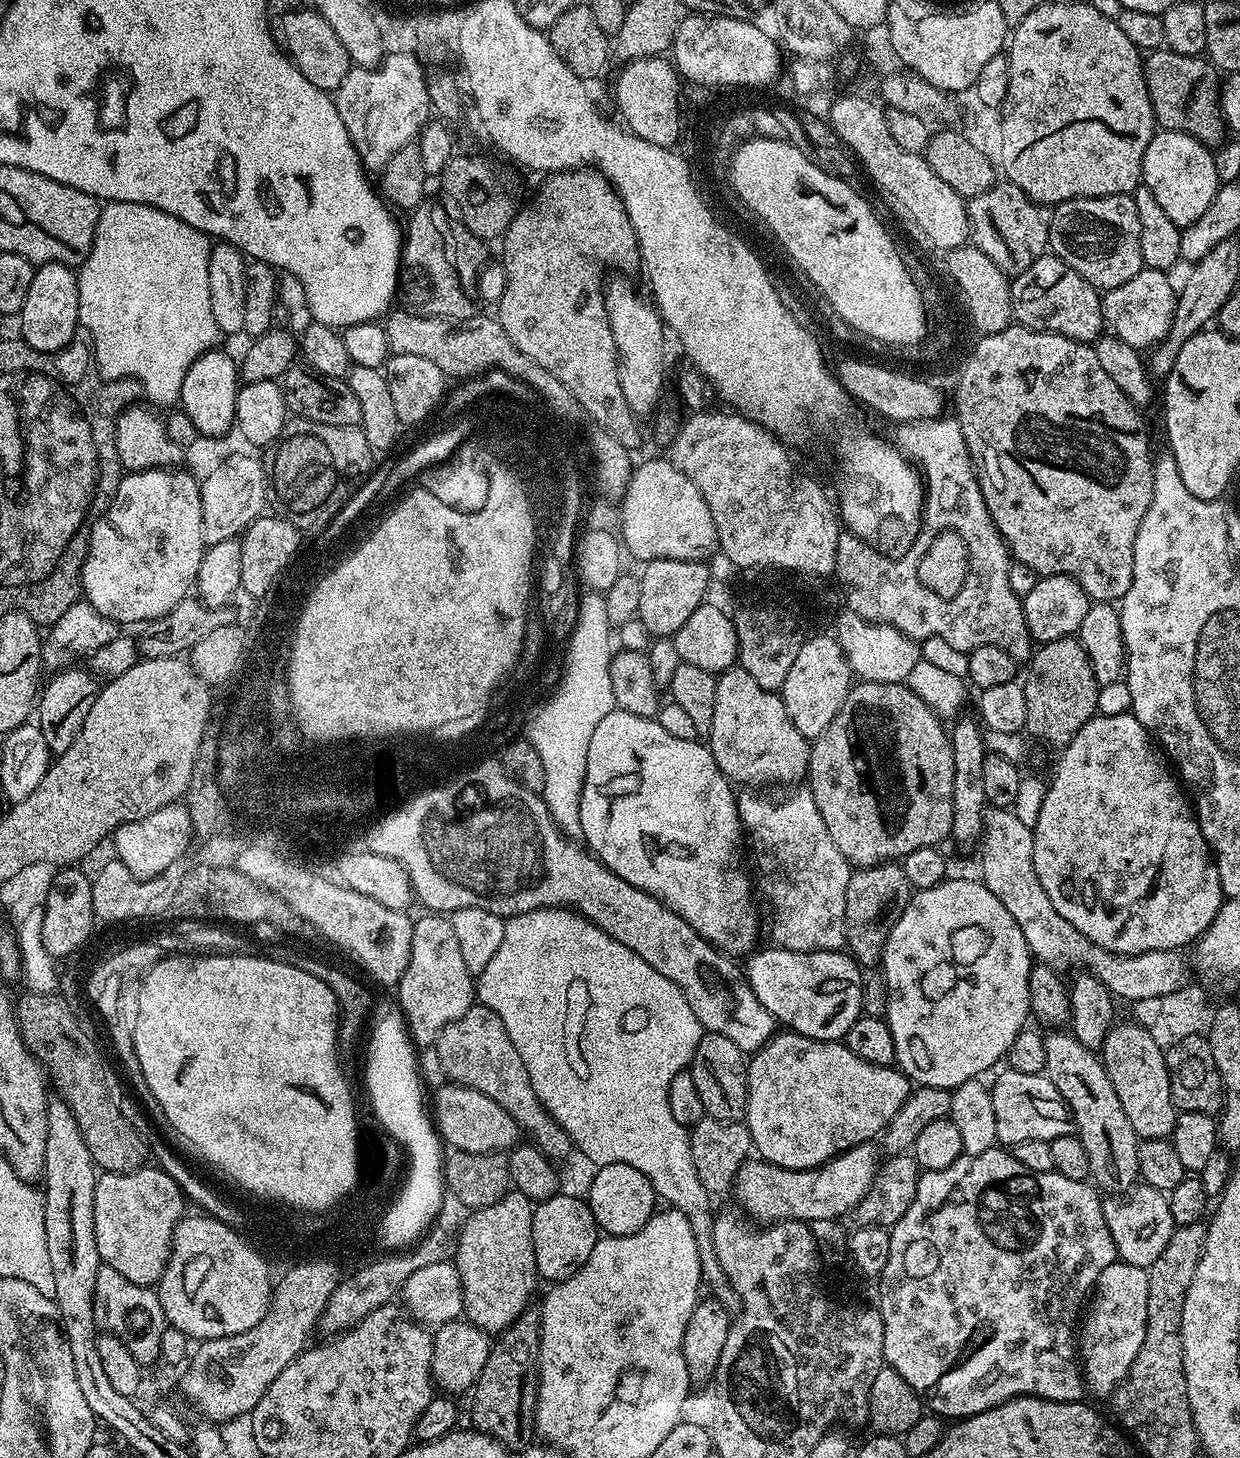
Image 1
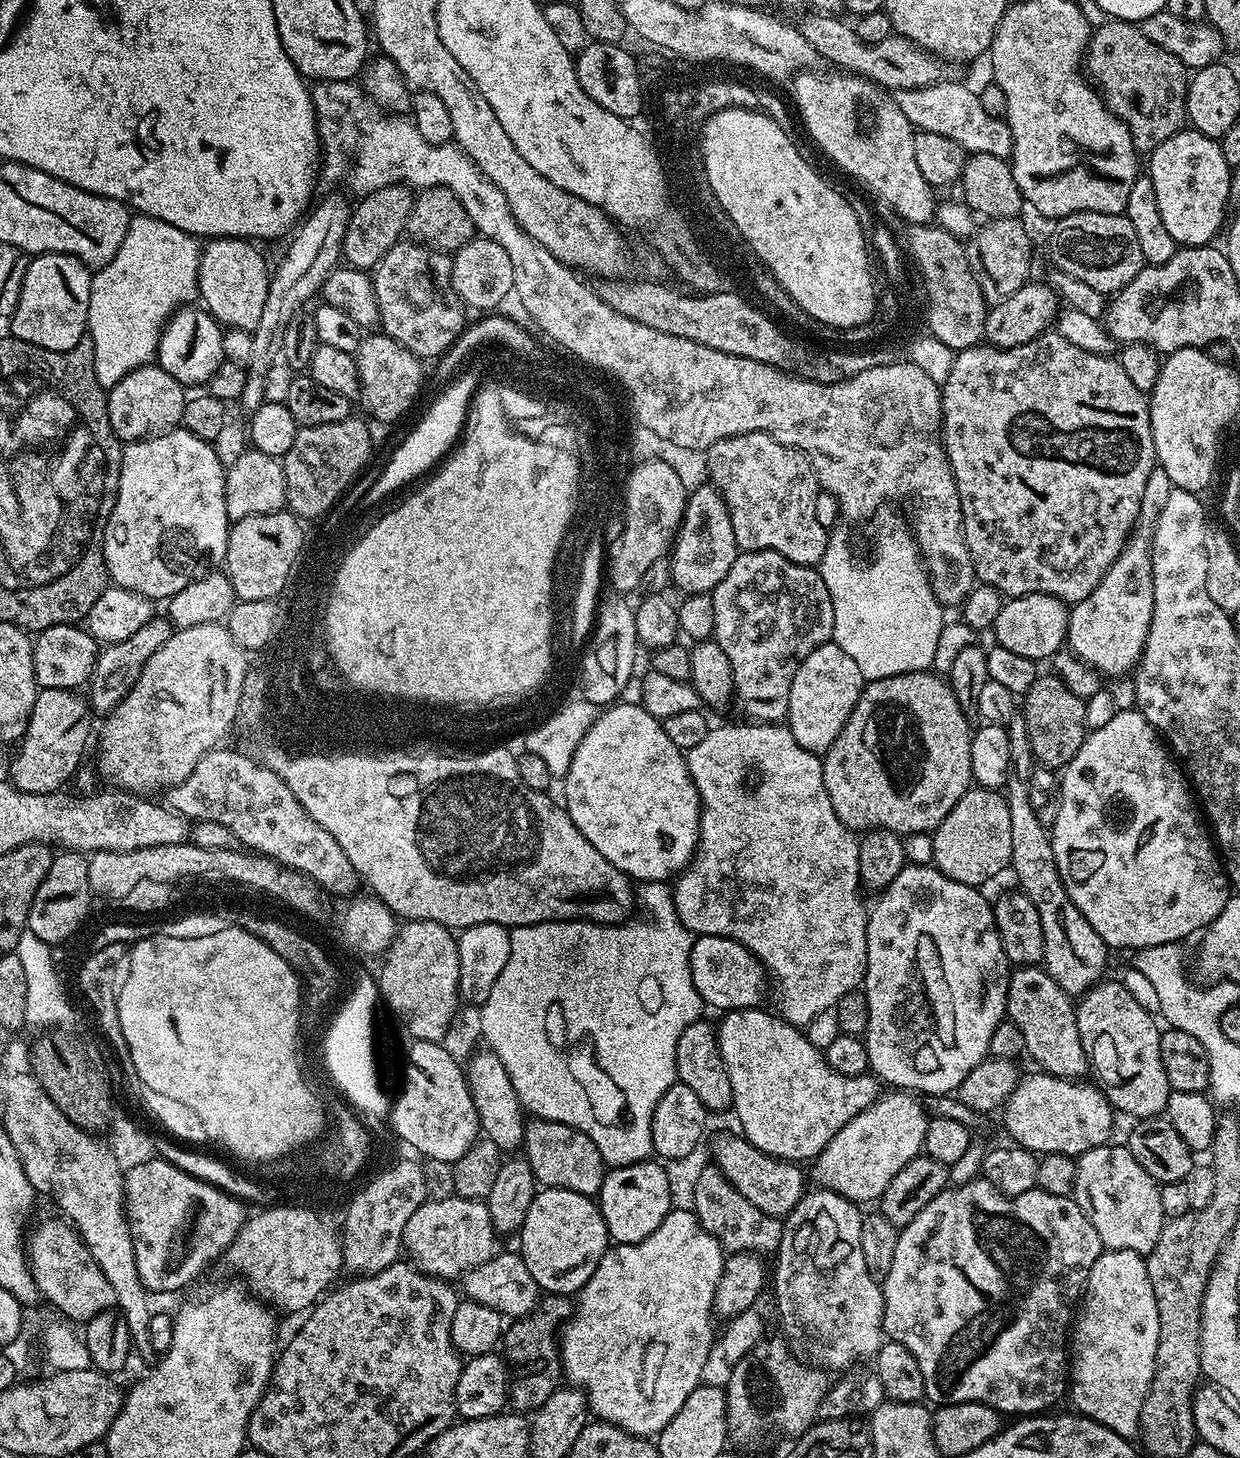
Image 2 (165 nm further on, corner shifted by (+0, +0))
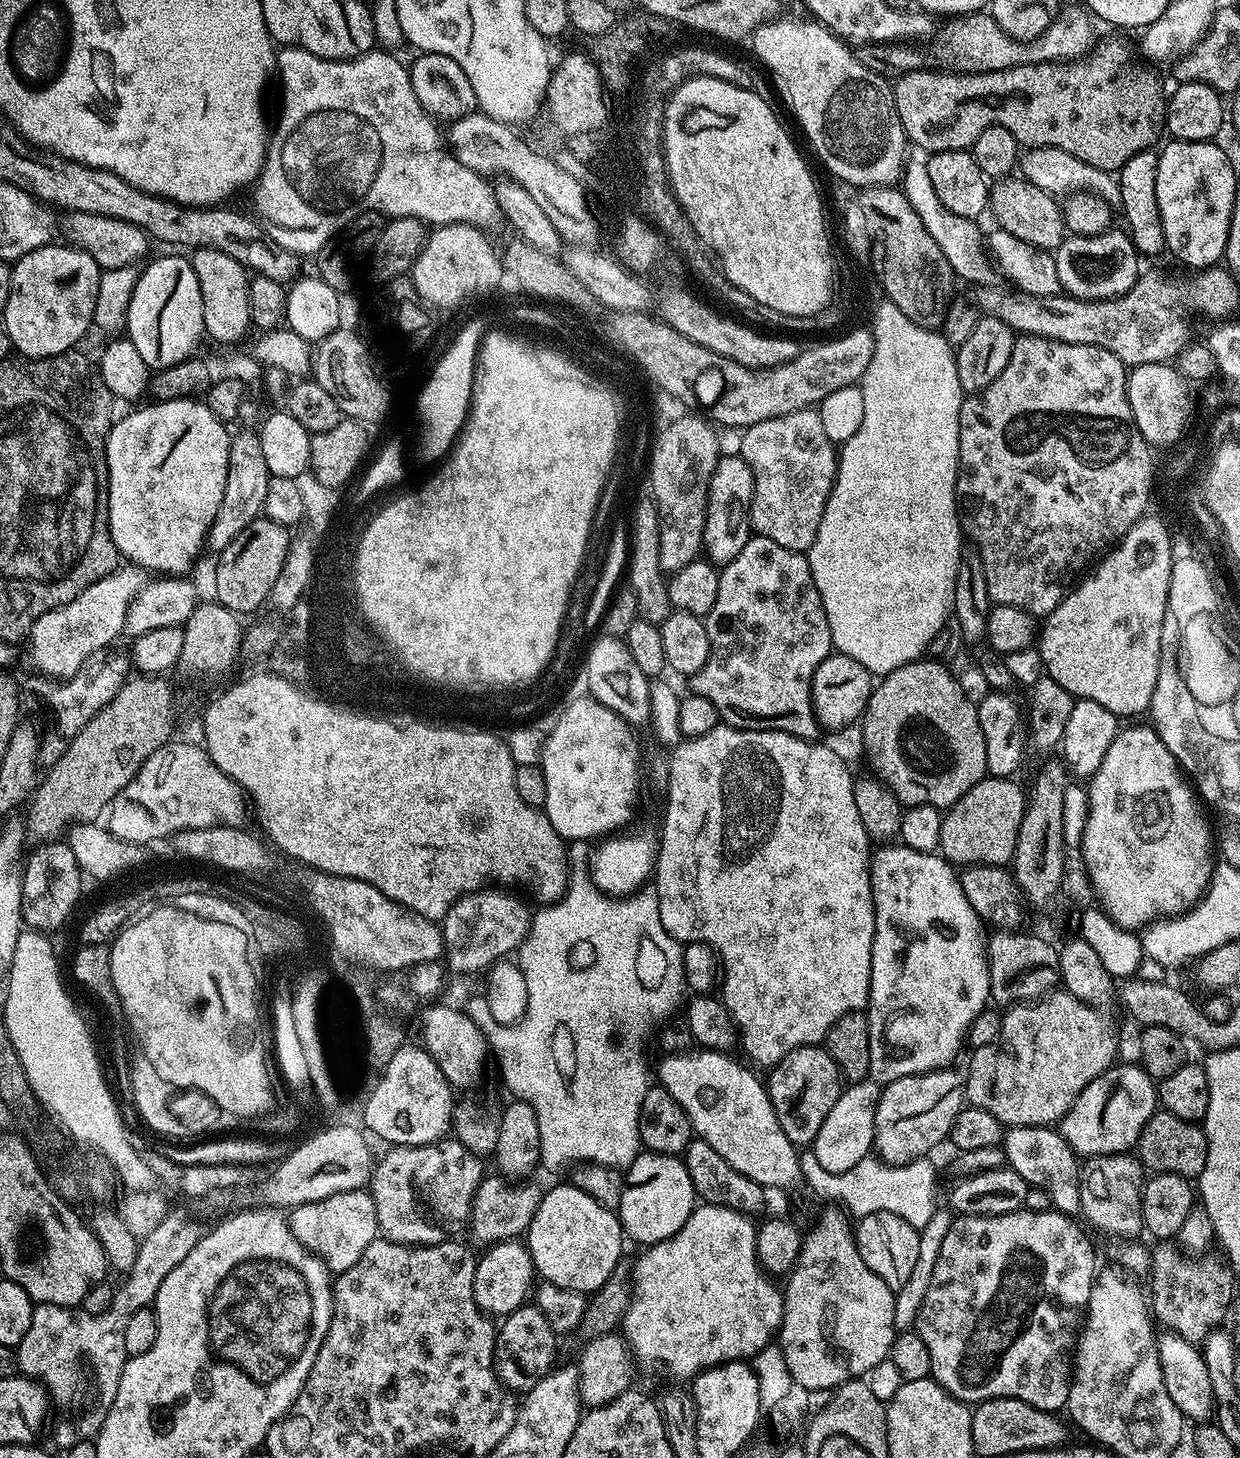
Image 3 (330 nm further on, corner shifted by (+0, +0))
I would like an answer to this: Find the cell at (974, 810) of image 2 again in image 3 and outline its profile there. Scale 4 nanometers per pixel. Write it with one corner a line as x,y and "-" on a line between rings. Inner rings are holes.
984,777
945,811
938,850
948,863
962,868
980,865
1005,867
1011,863
1017,852
1018,830
1026,807
1025,789
1022,790
1016,782
1011,777

